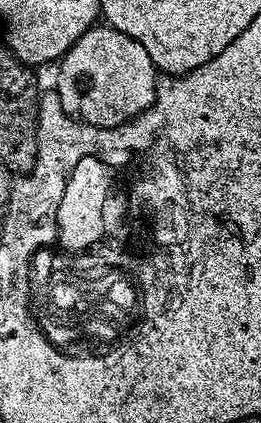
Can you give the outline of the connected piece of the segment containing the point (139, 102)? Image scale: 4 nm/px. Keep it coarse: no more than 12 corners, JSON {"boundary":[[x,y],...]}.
{"boundary":[[93,25],[60,59],[71,118],[120,126],[156,99],[138,40]]}

